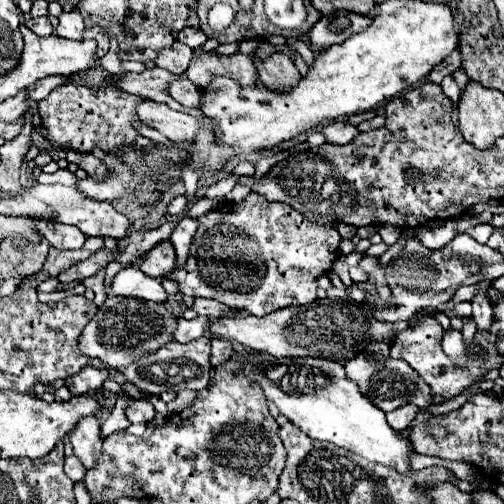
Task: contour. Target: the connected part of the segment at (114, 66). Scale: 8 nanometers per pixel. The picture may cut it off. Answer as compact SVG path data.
M114 38L110 40L108 53L102 57L102 68L106 68L108 72L114 72L114 74L128 74L128 70L124 70L122 60L118 56L118 42Z

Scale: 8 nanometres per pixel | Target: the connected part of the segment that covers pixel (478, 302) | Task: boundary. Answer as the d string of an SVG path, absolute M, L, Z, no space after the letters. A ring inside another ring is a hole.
M478 292L472 298L472 320L476 322L476 330L478 332L486 332L490 330L492 324L492 306L486 298L486 292Z

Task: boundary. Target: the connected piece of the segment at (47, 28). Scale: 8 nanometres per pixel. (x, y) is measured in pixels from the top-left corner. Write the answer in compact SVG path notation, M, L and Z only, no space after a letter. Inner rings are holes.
M48 16L32 18L32 20L26 22L26 26L28 26L34 34L38 34L38 36L50 36L50 34L54 32L54 30L52 30L52 24L50 24L50 20L48 20Z

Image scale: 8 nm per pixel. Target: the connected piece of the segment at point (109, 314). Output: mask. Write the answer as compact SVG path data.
M112 294L82 330L80 350L90 358L100 358L110 368L126 368L126 364L150 356L150 352L156 352L162 344L172 342L170 332L174 332L174 324L178 324L178 318L164 304Z

